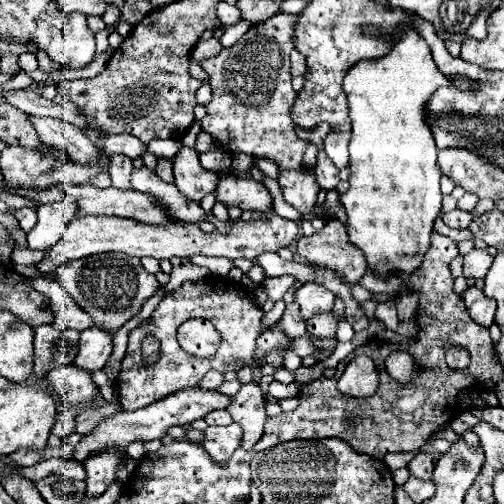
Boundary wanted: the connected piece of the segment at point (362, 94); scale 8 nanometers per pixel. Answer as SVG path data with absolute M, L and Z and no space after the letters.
M365 28L373 38L391 42L391 50L375 60L357 62L343 78L343 92L349 100L351 118L351 142L349 142L349 190L341 196L341 204L349 216L349 242L365 252L367 264L379 276L393 270L413 272L423 262L423 254L429 248L429 236L433 222L441 212L443 194L439 190L441 168L437 168L437 146L433 132L425 120L429 96L437 88L449 86L449 78L435 66L429 46L421 40L421 34L413 28L379 32L377 28Z

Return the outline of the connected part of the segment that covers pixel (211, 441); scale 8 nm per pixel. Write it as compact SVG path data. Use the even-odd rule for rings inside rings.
M211 426L205 430L203 448L217 460L217 464L227 464L229 456L241 446L241 426Z

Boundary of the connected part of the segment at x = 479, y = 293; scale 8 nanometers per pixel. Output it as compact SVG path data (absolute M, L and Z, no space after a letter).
M469 286L465 290L465 294L463 294L463 302L467 306L469 316L477 324L481 324L485 328L489 328L493 324L493 320L495 320L495 304L493 304L493 300L489 300L489 296L483 294L483 290L479 290L475 286Z

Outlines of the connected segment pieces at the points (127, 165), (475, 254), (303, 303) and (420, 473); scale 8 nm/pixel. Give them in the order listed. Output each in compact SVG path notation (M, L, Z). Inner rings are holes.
M109 154L109 176L115 188L121 190L129 190L129 174L133 170L133 162L129 160L129 156L121 156L121 154Z
M473 248L463 262L463 274L465 278L473 278L473 280L483 280L485 272L491 268L493 264L493 256L485 250L477 250Z
M303 284L295 292L295 300L301 306L301 318L309 320L315 314L331 312L333 302L335 302L335 294L319 284Z
M419 452L409 464L407 464L411 476L417 476L419 480L431 480L433 472L433 454L429 452Z

